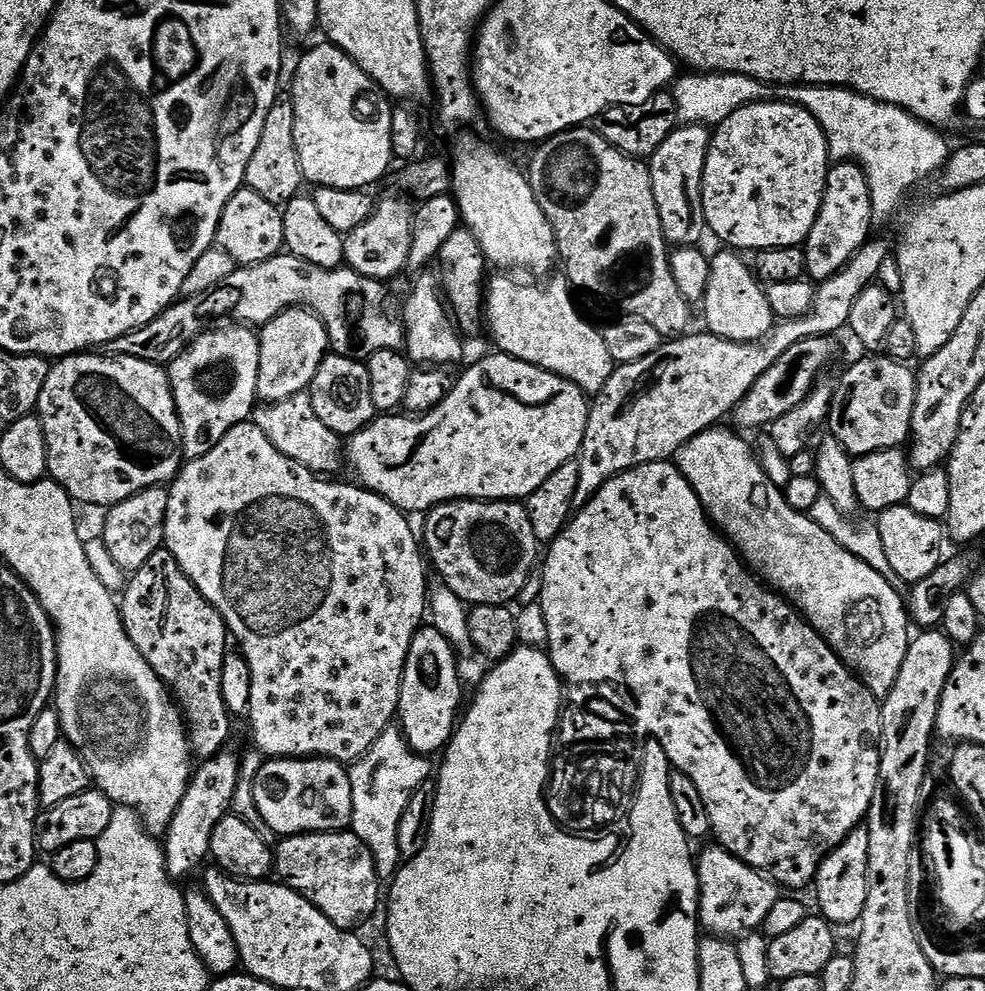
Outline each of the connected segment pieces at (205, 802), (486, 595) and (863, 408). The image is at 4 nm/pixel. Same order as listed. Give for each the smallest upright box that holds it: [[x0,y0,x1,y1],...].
[[162,750,240,882],[422,500,542,605],[826,354,916,458]]

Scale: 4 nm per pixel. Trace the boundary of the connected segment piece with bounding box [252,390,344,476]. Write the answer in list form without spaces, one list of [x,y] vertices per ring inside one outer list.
[[[309,391],[292,395],[280,403],[259,405],[253,411],[252,422],[270,438],[270,442],[274,443],[280,453],[294,458],[312,472],[332,476],[344,466],[343,439],[324,426],[322,420],[314,414],[312,395]]]

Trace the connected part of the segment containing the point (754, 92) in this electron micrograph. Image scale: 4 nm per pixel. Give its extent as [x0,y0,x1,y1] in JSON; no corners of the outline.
[670,70,950,217]

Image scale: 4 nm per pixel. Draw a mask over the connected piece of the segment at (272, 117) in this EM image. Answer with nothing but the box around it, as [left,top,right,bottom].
[244,95,306,206]

